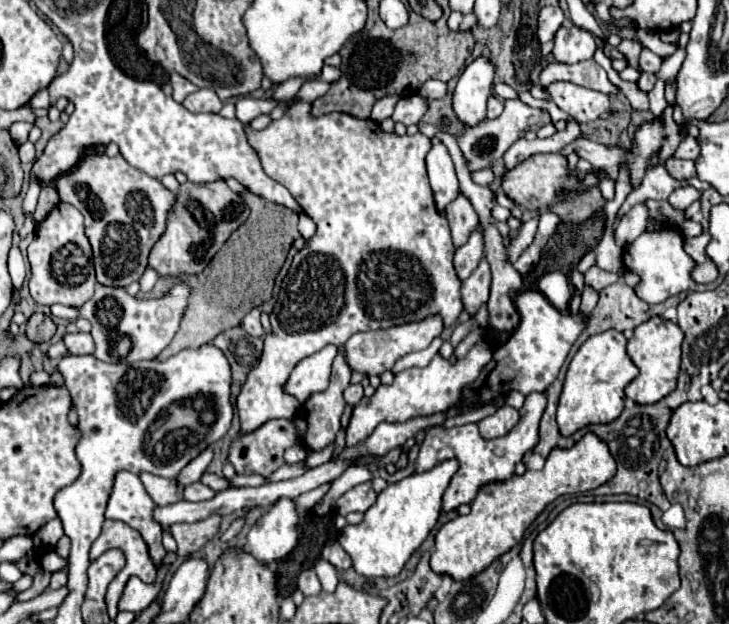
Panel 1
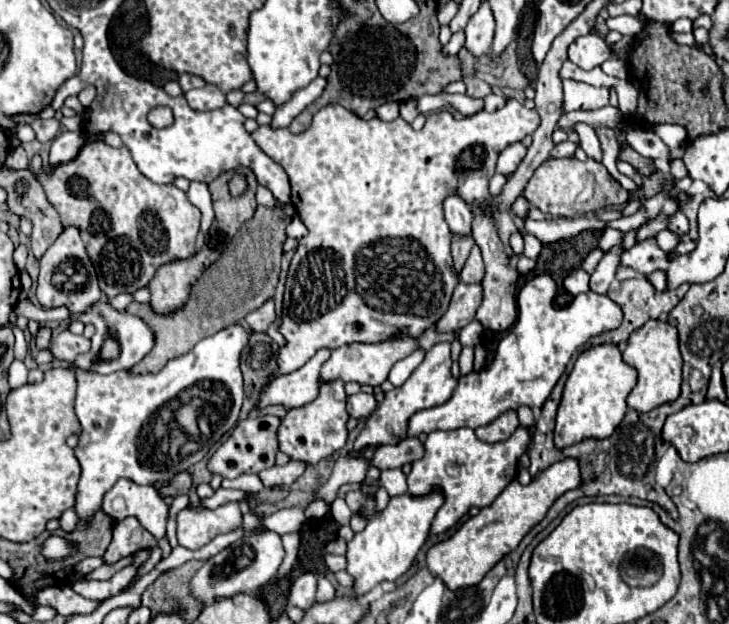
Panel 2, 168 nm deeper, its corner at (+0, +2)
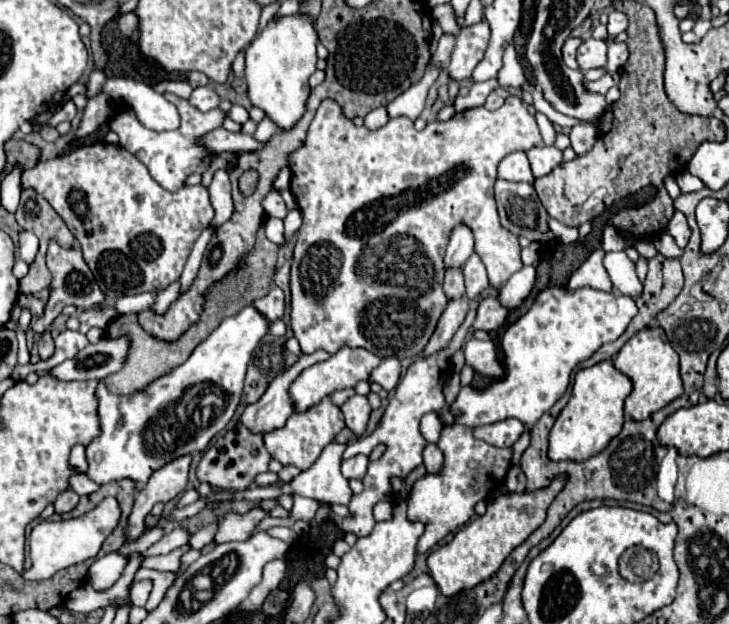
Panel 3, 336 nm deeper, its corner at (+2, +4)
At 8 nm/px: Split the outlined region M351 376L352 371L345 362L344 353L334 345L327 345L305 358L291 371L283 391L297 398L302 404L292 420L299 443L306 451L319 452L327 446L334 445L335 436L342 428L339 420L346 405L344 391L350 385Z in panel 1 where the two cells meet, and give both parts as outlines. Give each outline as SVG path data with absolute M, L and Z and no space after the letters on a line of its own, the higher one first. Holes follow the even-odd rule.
M327 345L319 352L299 362L287 378L283 391L303 404L316 392L327 390L330 384L332 364L338 351L337 346Z
M338 351L332 364L330 375L330 384L324 392L316 392L306 402L304 402L293 417L296 434L300 445L304 446L306 451L319 452L327 446L334 445L335 436L341 430L341 414L343 414L346 400L344 400L344 391L350 385L352 371L345 362L345 356L342 351Z

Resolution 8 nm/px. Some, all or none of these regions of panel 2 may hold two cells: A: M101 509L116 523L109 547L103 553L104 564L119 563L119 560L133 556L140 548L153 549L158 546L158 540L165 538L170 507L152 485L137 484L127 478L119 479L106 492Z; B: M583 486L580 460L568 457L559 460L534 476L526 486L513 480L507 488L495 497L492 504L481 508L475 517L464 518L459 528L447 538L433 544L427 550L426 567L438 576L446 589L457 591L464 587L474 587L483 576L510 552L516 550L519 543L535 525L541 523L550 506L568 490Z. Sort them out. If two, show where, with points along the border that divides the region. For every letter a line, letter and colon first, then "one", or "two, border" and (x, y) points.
A: two, border (116, 523), (125, 517), (131, 516), (157, 540)
B: one

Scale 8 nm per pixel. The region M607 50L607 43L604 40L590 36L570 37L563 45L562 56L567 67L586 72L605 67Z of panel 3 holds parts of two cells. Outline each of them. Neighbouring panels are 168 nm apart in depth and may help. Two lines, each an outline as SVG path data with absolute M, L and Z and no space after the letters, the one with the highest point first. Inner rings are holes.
M586 36L583 43L580 43L576 50L578 69L586 72L594 68L605 67L607 50L606 41Z
M570 37L564 43L562 56L567 67L578 69L578 64L576 62L576 50L578 49L580 43L583 43L584 39L584 37Z

